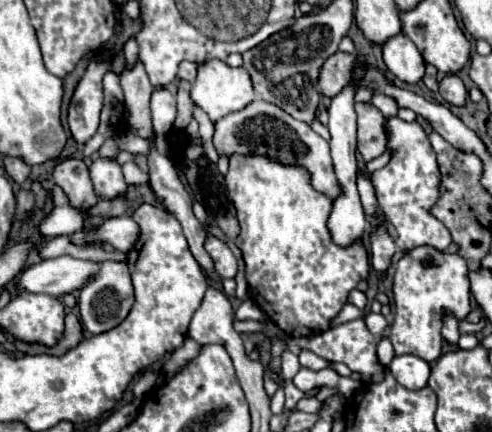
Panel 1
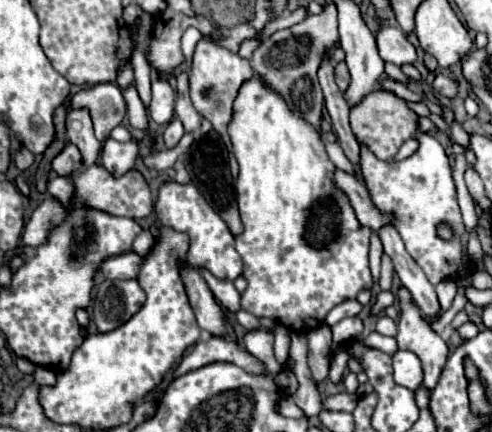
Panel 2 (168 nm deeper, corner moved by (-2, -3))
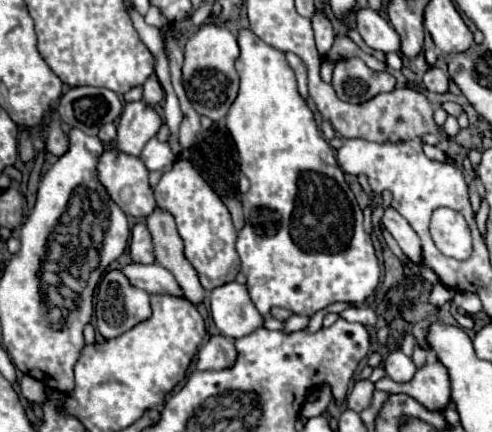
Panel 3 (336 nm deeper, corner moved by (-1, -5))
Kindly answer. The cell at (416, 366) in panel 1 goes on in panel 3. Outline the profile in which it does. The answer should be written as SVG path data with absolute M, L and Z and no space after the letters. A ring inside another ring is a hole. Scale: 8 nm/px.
M393 351L387 355L385 359L385 365L383 369L387 371L387 375L393 379L393 381L399 381L399 383L407 383L413 379L417 367L413 365L413 361L403 353L403 351Z

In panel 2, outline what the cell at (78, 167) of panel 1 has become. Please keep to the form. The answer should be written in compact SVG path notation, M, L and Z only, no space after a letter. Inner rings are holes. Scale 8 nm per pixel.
M68 143L64 147L64 151L52 161L52 169L56 171L56 175L60 177L72 177L74 173L78 173L84 167L82 163L82 155L78 151L78 147L74 147L72 143Z

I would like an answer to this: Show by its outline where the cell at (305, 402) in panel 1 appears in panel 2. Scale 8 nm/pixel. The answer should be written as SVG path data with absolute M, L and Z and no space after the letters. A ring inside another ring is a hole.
M338 393L338 395L326 397L322 401L324 409L328 409L328 411L354 411L356 403L358 403L358 397L350 395L350 393Z

